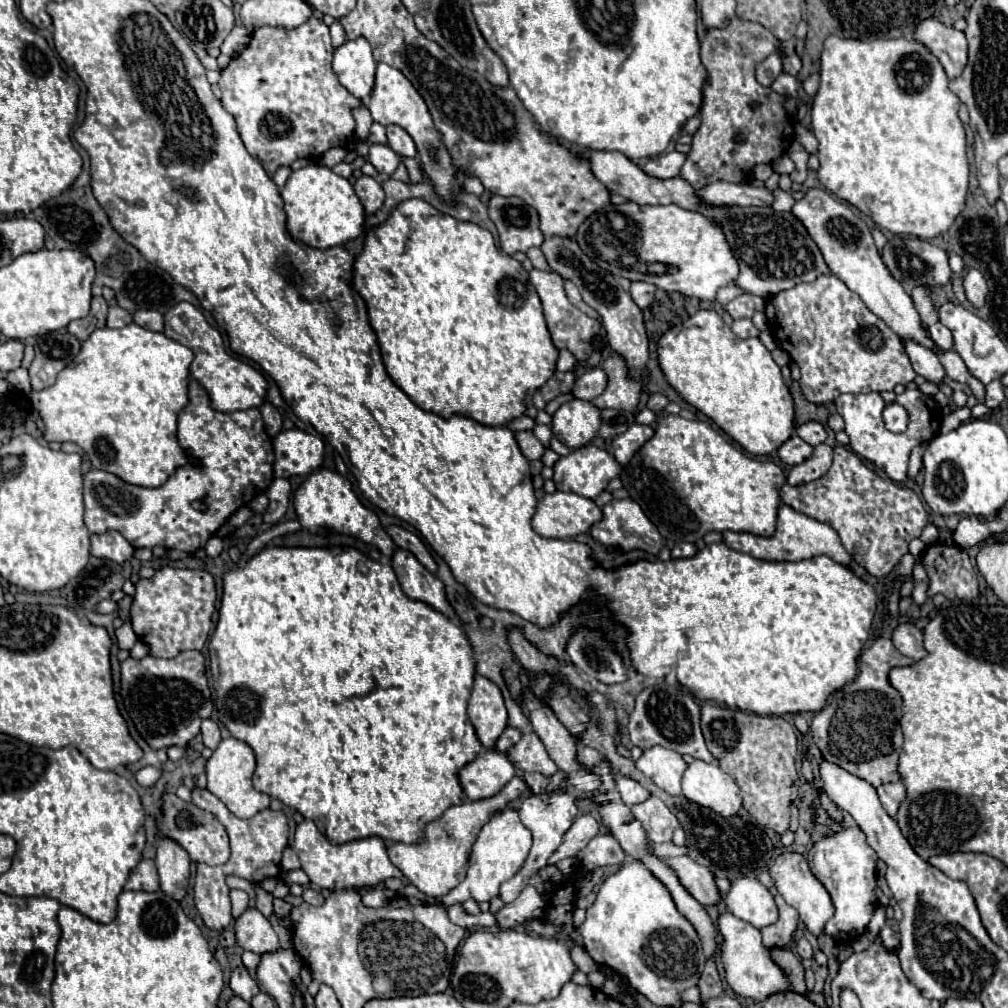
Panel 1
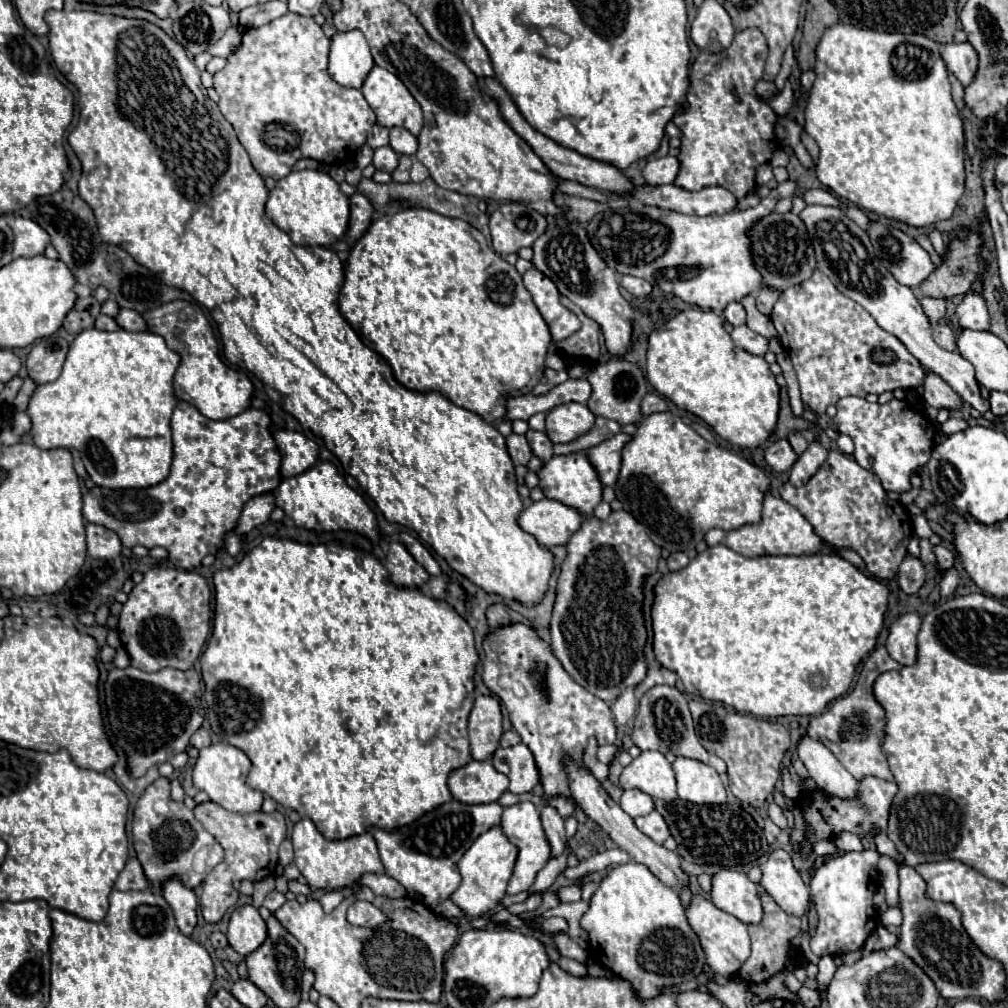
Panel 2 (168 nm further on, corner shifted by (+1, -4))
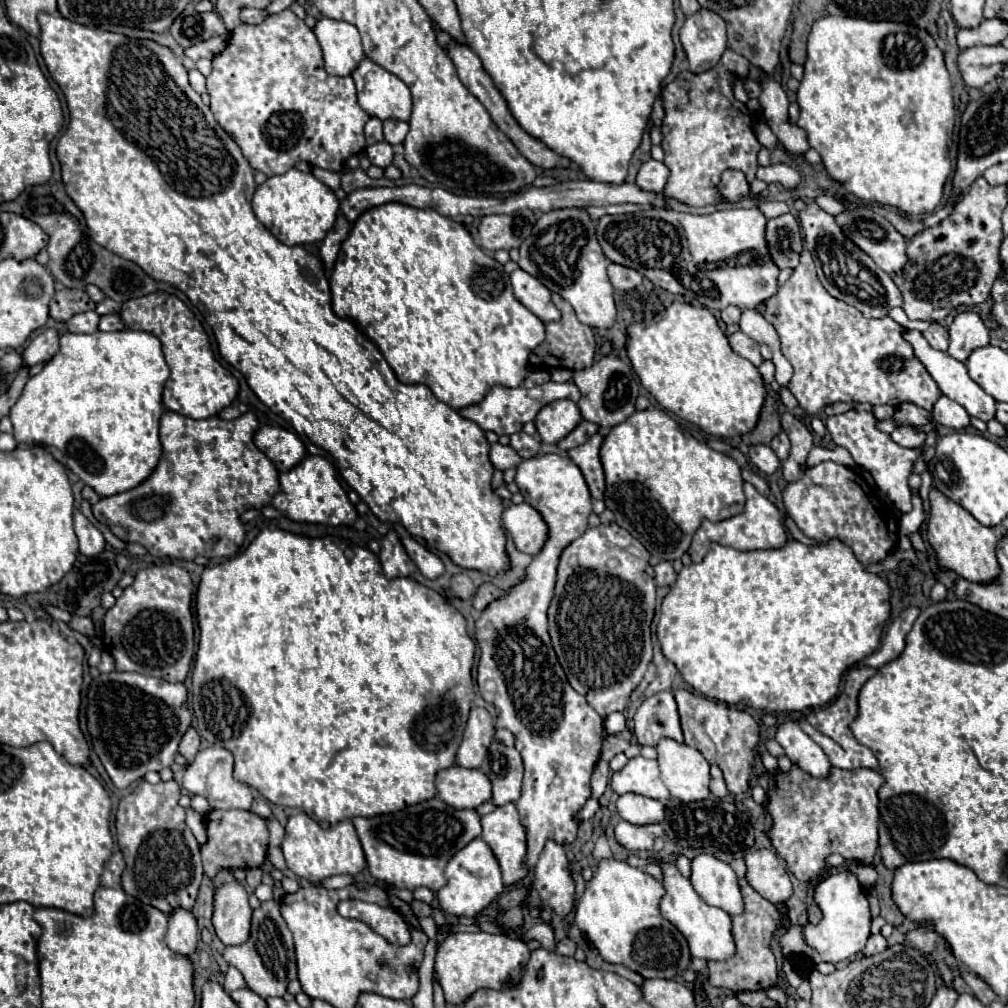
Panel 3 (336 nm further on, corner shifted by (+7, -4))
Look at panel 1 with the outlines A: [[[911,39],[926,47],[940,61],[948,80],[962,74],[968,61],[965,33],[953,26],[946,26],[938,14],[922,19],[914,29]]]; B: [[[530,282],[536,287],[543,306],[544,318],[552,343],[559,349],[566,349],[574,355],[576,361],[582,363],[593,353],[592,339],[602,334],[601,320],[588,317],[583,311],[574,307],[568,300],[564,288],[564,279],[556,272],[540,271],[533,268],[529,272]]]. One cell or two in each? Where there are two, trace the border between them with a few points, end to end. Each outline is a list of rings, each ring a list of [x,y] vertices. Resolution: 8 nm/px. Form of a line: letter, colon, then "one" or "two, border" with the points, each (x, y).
A: one
B: one

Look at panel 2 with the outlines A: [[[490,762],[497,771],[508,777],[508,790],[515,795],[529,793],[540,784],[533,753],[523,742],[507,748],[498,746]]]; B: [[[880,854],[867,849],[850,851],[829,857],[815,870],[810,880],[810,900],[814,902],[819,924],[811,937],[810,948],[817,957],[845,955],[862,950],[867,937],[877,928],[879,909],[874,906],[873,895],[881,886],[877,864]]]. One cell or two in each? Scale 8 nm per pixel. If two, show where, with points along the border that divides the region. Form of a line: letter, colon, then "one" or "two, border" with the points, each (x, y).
A: one
B: one

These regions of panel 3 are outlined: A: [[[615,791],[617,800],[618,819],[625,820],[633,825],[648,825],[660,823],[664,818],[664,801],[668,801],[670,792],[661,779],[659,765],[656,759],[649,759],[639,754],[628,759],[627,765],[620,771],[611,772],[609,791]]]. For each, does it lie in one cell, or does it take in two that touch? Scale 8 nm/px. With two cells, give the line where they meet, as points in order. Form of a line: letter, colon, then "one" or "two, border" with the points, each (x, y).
A: two, border (615, 797), (624, 792), (637, 792), (663, 802)

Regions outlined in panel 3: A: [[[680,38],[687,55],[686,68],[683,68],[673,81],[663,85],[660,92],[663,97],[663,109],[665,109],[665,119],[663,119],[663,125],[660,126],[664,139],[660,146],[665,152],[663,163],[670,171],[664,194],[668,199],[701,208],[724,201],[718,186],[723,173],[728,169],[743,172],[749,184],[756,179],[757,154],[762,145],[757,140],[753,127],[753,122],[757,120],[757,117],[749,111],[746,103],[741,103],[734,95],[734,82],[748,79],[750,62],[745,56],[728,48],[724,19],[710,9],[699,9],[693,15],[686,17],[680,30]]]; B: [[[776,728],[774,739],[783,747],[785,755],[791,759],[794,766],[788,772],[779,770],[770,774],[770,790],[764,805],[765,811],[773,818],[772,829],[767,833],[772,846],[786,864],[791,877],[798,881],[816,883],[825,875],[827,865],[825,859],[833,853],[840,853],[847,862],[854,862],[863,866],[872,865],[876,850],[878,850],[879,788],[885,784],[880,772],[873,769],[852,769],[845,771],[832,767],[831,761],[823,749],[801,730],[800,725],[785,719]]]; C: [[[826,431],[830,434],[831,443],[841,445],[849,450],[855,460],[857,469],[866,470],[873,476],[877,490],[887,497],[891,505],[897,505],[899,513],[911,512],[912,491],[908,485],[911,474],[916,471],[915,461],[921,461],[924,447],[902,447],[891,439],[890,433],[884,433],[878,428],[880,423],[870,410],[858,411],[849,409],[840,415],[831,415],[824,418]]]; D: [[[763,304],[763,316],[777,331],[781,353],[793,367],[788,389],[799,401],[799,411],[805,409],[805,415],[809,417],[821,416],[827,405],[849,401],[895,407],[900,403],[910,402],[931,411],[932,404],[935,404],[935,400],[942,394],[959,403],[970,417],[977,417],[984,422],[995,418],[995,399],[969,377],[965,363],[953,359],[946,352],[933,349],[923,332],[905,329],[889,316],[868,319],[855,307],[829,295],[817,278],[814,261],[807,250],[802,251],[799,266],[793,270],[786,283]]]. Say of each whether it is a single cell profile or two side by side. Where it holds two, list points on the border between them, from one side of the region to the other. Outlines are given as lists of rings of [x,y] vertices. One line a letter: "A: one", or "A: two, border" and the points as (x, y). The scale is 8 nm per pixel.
A: two, border (728, 48), (711, 68), (702, 71), (692, 71), (685, 68)
B: two, border (794, 766), (798, 766), (818, 778), (826, 778), (832, 767)
C: one
D: two, border (904, 328), (901, 331), (901, 335), (910, 344), (914, 356), (927, 371), (941, 393)

